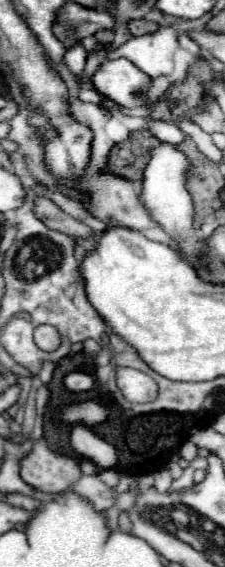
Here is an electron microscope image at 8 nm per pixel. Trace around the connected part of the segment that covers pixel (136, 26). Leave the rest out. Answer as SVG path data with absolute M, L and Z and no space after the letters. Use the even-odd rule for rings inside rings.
M131 20L129 24L129 32L133 36L143 36L143 34L153 34L157 30L157 26L153 22L147 22L147 20Z

